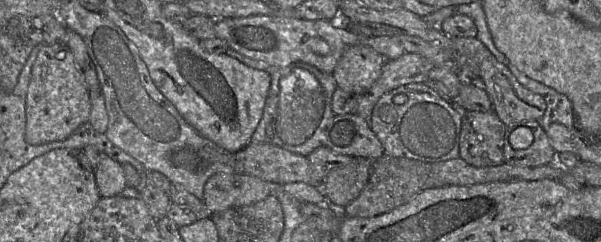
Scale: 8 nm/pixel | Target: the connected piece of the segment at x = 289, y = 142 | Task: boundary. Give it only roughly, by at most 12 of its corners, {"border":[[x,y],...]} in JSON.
{"border":[[305,63],[269,68],[269,98],[250,143],[303,156],[335,115],[332,74]]}

